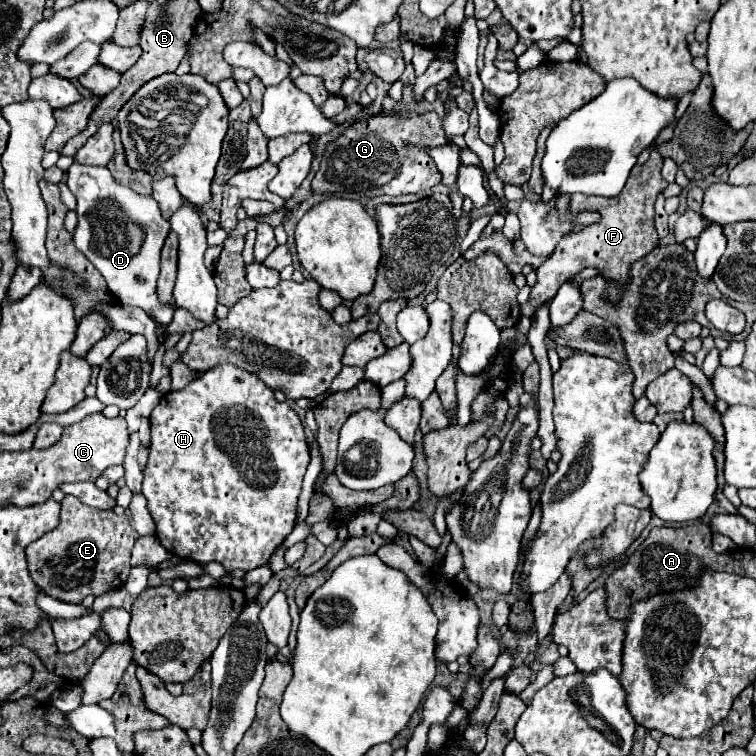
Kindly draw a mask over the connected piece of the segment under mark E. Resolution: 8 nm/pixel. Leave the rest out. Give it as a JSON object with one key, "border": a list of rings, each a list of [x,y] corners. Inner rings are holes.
{"border":[[[68,494],[62,500],[60,524],[36,542],[26,546],[28,570],[34,584],[44,594],[62,602],[82,604],[82,600],[90,594],[102,596],[110,590],[124,586],[130,572],[130,552],[136,538],[138,532],[132,528],[126,514],[118,516],[114,510],[90,508],[84,502],[80,502],[80,498]],[[52,560],[58,560],[54,568]]]}

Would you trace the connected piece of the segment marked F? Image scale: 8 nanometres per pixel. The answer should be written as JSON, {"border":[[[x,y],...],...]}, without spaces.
{"border":[[[652,150],[650,160],[646,164],[636,164],[632,168],[632,174],[626,182],[626,188],[620,194],[620,198],[626,200],[628,210],[618,210],[618,208],[606,206],[606,198],[602,198],[602,196],[574,194],[570,198],[570,214],[598,212],[600,220],[584,226],[578,232],[566,234],[558,242],[552,256],[548,256],[544,260],[544,264],[536,270],[538,272],[538,282],[532,286],[530,302],[540,306],[546,300],[554,298],[556,290],[566,280],[570,280],[574,274],[578,274],[580,270],[584,270],[588,266],[596,268],[608,284],[624,286],[624,284],[630,282],[632,262],[646,256],[648,252],[652,252],[658,246],[658,232],[656,232],[656,226],[654,226],[654,214],[656,214],[654,204],[656,204],[656,196],[668,186],[668,182],[660,174],[660,168],[662,168],[662,156],[656,150]]]}

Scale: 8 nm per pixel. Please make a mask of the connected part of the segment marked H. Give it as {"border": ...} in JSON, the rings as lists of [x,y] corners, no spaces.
{"border":[[[220,364],[186,388],[164,394],[150,414],[150,424],[152,442],[142,494],[148,500],[162,546],[184,560],[216,560],[226,570],[248,572],[264,566],[296,526],[296,502],[310,464],[310,450],[298,414],[286,402],[278,402],[256,374]]]}

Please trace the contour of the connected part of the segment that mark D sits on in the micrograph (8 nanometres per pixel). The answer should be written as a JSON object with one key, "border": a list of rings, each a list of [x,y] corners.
{"border":[[[74,162],[68,168],[66,184],[78,200],[78,208],[76,208],[78,226],[74,232],[76,248],[96,266],[96,270],[100,270],[100,274],[104,276],[104,280],[108,284],[108,290],[112,294],[116,294],[122,304],[138,306],[138,308],[146,310],[158,324],[166,326],[172,320],[174,306],[162,304],[158,300],[156,278],[160,272],[160,248],[162,248],[162,244],[170,232],[170,222],[162,218],[158,202],[152,196],[142,196],[142,194],[136,194],[132,188],[120,186],[112,178],[110,170],[102,168],[102,166],[82,166],[82,164]]]}

